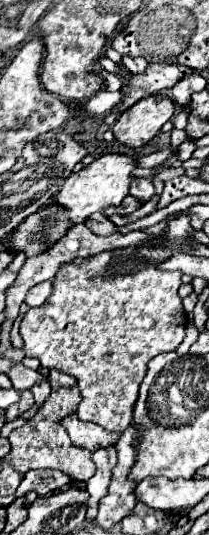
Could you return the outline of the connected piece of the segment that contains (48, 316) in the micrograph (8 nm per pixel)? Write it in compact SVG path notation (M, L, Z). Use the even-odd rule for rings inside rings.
M152 243L72 259L70 263L64 263L52 279L52 295L40 307L26 311L20 323L26 357L38 359L46 369L68 371L68 375L76 377L82 395L76 415L82 421L92 421L116 433L124 431L132 421L132 407L138 399L138 387L146 375L146 363L160 353L174 351L182 343L188 323L178 295L182 273L158 269L158 265L172 257L172 253L174 251L170 247Z

